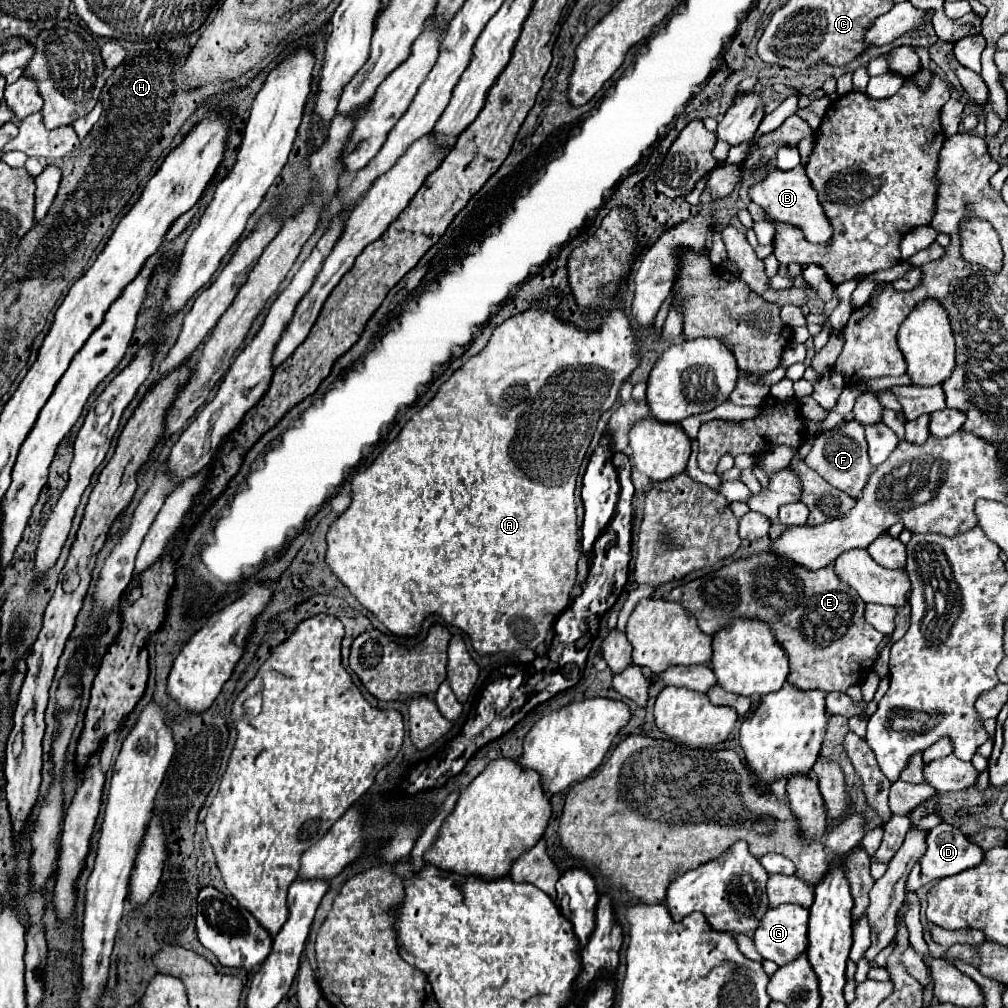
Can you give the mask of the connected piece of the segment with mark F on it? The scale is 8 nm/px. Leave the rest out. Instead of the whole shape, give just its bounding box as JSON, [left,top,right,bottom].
[806,419,874,497]

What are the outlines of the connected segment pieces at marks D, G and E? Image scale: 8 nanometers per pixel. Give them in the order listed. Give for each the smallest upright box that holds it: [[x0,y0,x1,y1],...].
[[906,823,986,891],[752,905,808,965],[668,551,882,691]]

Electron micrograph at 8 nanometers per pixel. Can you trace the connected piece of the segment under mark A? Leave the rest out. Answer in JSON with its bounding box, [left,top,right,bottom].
[326,309,638,655]

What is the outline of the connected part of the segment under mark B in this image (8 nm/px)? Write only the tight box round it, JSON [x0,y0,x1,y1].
[748,165,832,243]

